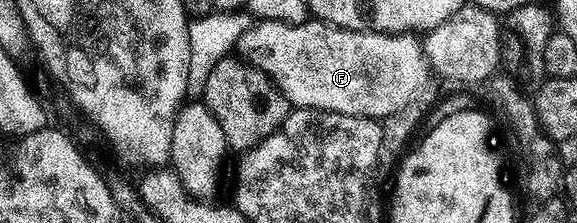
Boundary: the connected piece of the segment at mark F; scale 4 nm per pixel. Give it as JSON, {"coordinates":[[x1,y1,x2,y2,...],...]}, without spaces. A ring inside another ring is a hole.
{"coordinates":[[307,19,298,25,290,25,287,21,261,20,244,33,236,49,273,78,291,106,323,109,325,113,385,119,400,111,400,107,404,107,404,103,408,103,408,99,412,99,412,95,416,95,416,91,427,85,432,77,423,38,413,32,373,33,371,29,345,29,317,19]]}

